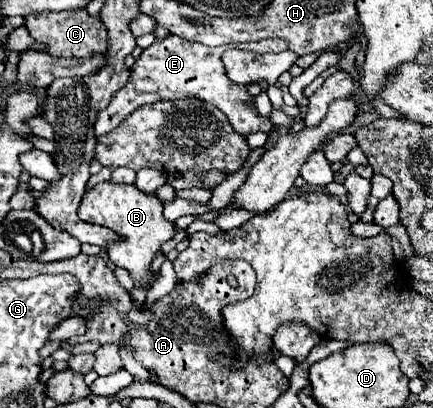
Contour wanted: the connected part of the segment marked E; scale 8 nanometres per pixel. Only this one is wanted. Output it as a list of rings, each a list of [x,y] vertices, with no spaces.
[[[169,34],[161,40],[157,38],[135,60],[135,66],[131,68],[129,84],[125,84],[125,88],[121,88],[119,92],[115,92],[113,100],[107,104],[107,108],[103,108],[97,114],[95,134],[101,136],[103,132],[117,128],[139,106],[145,106],[149,102],[159,102],[159,100],[177,100],[177,96],[197,96],[205,102],[217,104],[217,108],[221,108],[227,114],[233,128],[243,136],[249,136],[251,132],[259,132],[259,130],[269,134],[273,124],[269,118],[265,118],[257,112],[247,88],[241,88],[239,84],[229,84],[229,78],[225,76],[221,54],[227,48],[231,48],[231,46],[211,48],[211,46],[197,44],[197,42],[191,42],[181,36],[173,36],[173,34]]]

